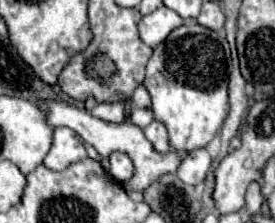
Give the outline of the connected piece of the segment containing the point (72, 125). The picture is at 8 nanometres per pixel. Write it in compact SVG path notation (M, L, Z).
M44 100L44 102L38 102L38 106L40 106L40 110L46 114L46 122L48 122L52 128L56 128L56 126L66 126L66 128L74 130L74 132L80 134L88 144L92 144L104 160L108 160L112 152L124 152L124 154L128 154L128 156L132 158L132 162L134 162L134 176L132 176L132 180L128 180L128 182L124 184L126 190L138 190L138 192L144 194L146 188L148 188L152 182L156 182L156 180L158 180L160 176L164 176L164 174L174 172L174 170L178 168L178 164L180 164L180 158L178 158L178 154L176 154L174 150L170 150L166 156L154 152L154 148L152 148L152 144L146 140L144 132L142 132L138 126L134 126L132 122L128 122L128 120L122 122L122 124L106 122L106 120L94 118L94 116L92 116L88 110L84 110L84 108L76 108L76 106L72 106L72 104L58 102L58 100Z

